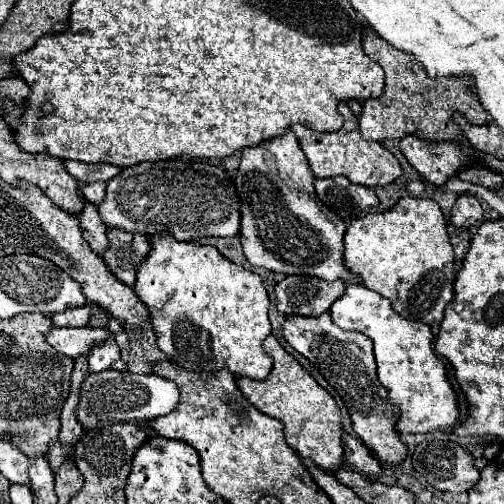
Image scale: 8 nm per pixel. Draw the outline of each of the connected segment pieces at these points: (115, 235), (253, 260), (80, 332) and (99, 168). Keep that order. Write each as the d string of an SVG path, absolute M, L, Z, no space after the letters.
M110 228L106 232L108 248L102 254L108 270L120 280L134 286L138 266L150 254L150 238L144 234L130 234L120 228Z
M286 130L282 136L244 148L234 184L242 200L242 248L252 266L282 274L318 276L330 282L336 278L360 282L360 276L344 264L346 224L320 204L314 192L314 174L294 132Z
M82 326L82 328L52 328L46 340L64 356L76 360L78 356L90 354L94 346L100 346L112 338L114 336L108 328Z
M64 160L64 168L70 176L74 176L78 182L98 182L104 180L108 182L112 176L120 172L120 168L112 164L86 164L86 162L76 162L76 160Z

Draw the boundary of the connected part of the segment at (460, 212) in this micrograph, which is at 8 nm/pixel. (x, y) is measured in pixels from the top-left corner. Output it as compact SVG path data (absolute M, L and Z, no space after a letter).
M460 194L450 212L450 222L458 228L470 228L482 218L482 206L474 194Z

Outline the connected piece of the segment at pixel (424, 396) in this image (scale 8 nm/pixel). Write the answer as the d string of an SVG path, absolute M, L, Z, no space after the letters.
M348 284L344 294L330 308L332 320L342 330L356 330L368 336L374 342L374 354L378 364L378 380L388 390L388 400L400 410L396 430L400 434L426 434L434 430L452 430L460 422L460 404L458 394L448 380L444 362L432 352L432 330L426 324L404 320L392 310L392 304L384 300L378 292L368 290L362 284Z

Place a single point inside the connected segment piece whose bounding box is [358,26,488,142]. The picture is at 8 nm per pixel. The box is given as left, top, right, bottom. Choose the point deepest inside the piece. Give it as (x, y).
(413, 103)

